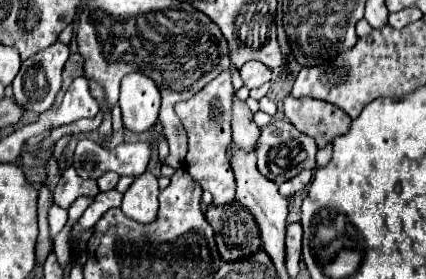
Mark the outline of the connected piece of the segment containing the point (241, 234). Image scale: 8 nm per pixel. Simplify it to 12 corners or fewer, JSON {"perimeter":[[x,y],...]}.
{"perimeter":[[239,201],[209,205],[223,261],[263,249],[255,217]]}

